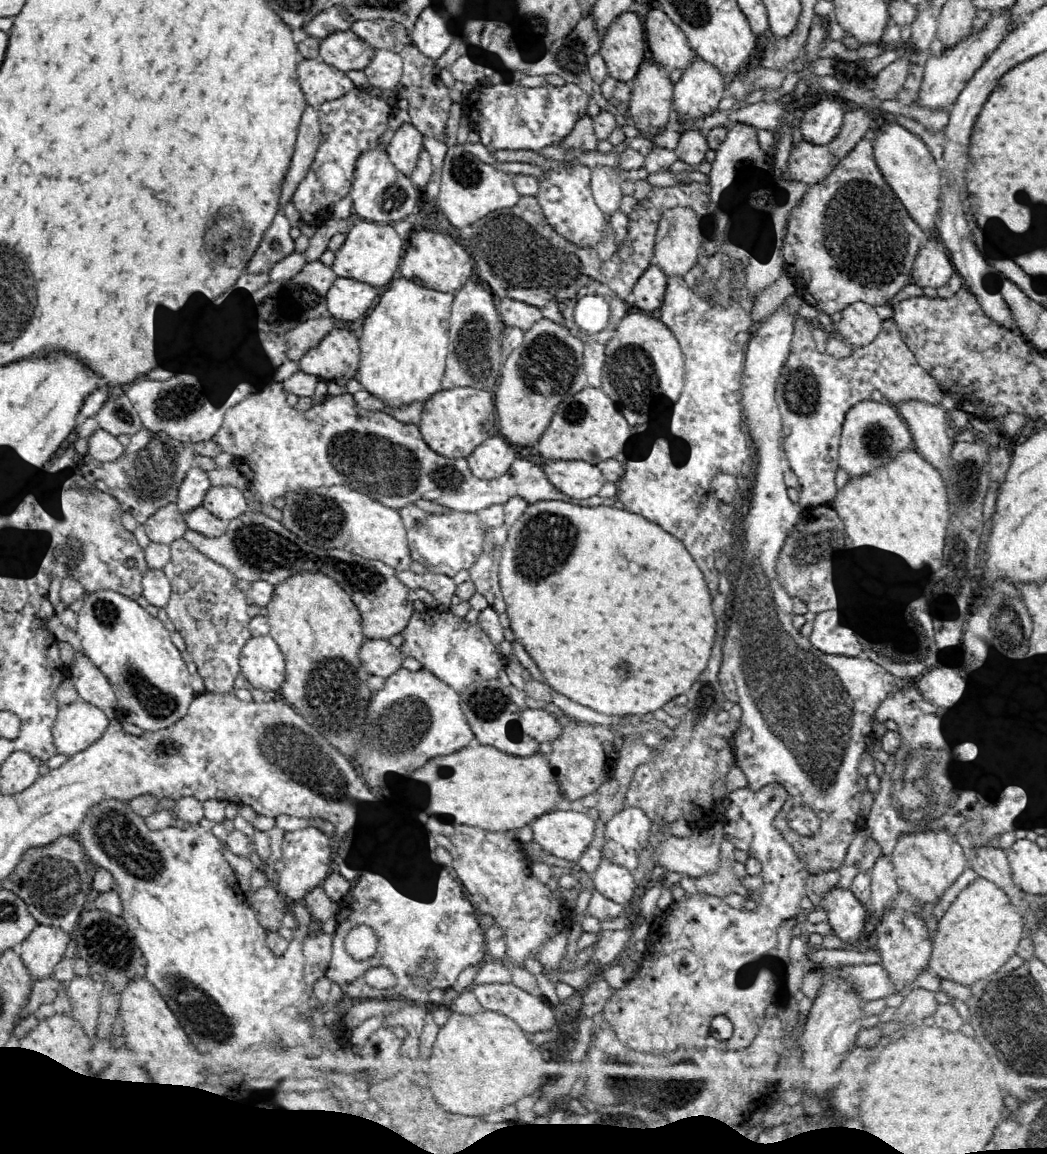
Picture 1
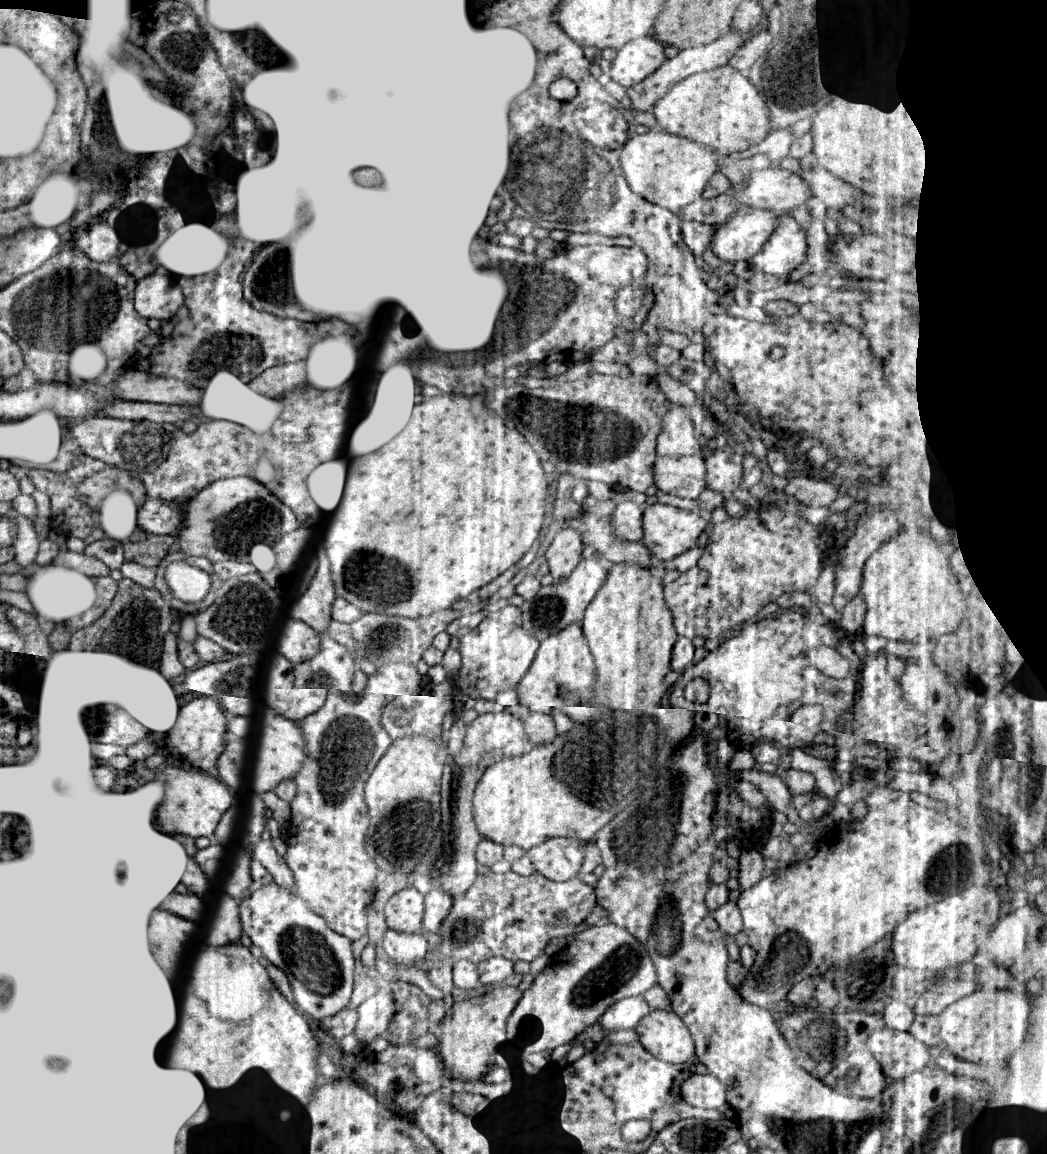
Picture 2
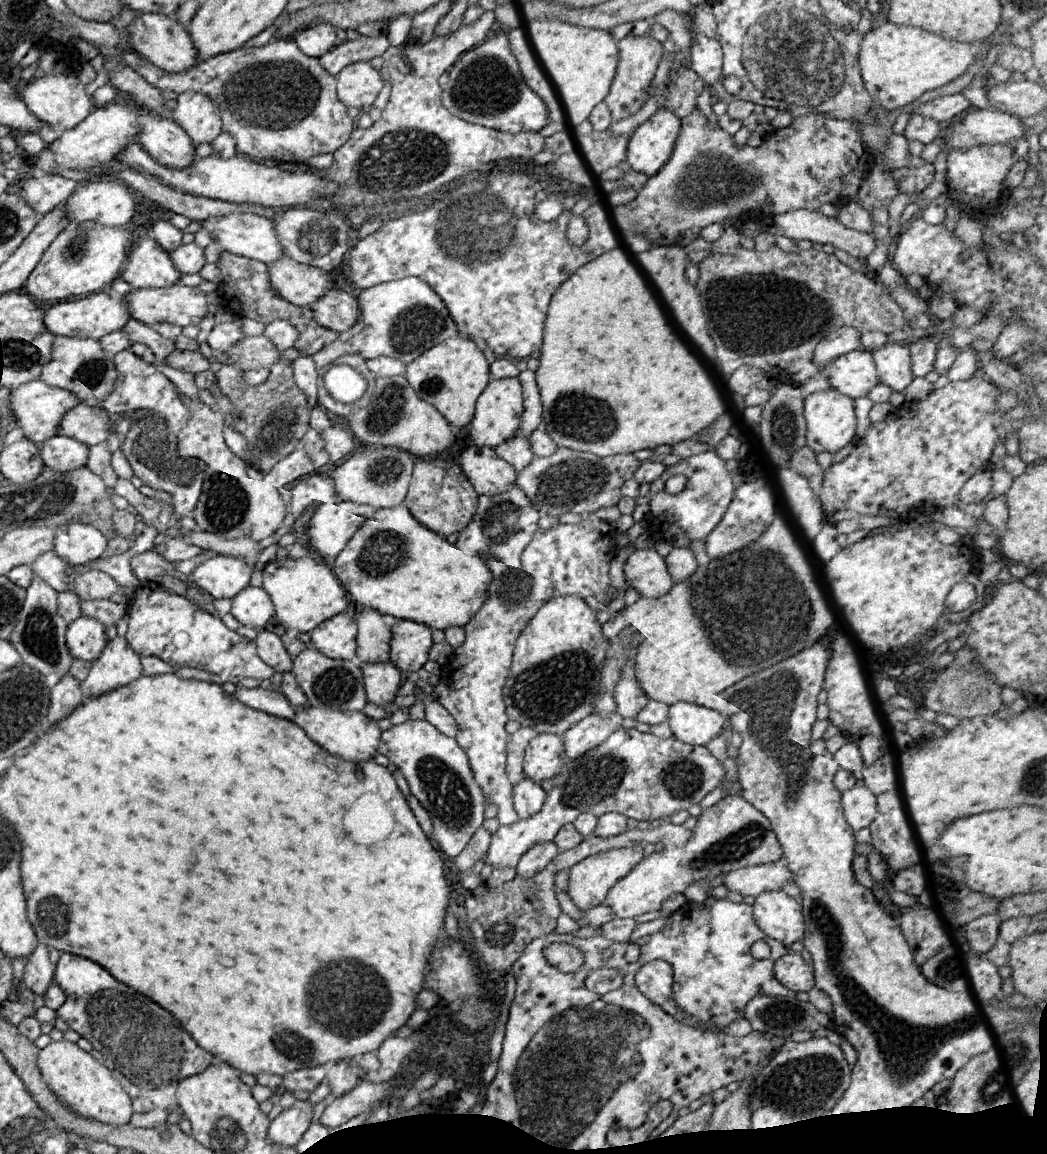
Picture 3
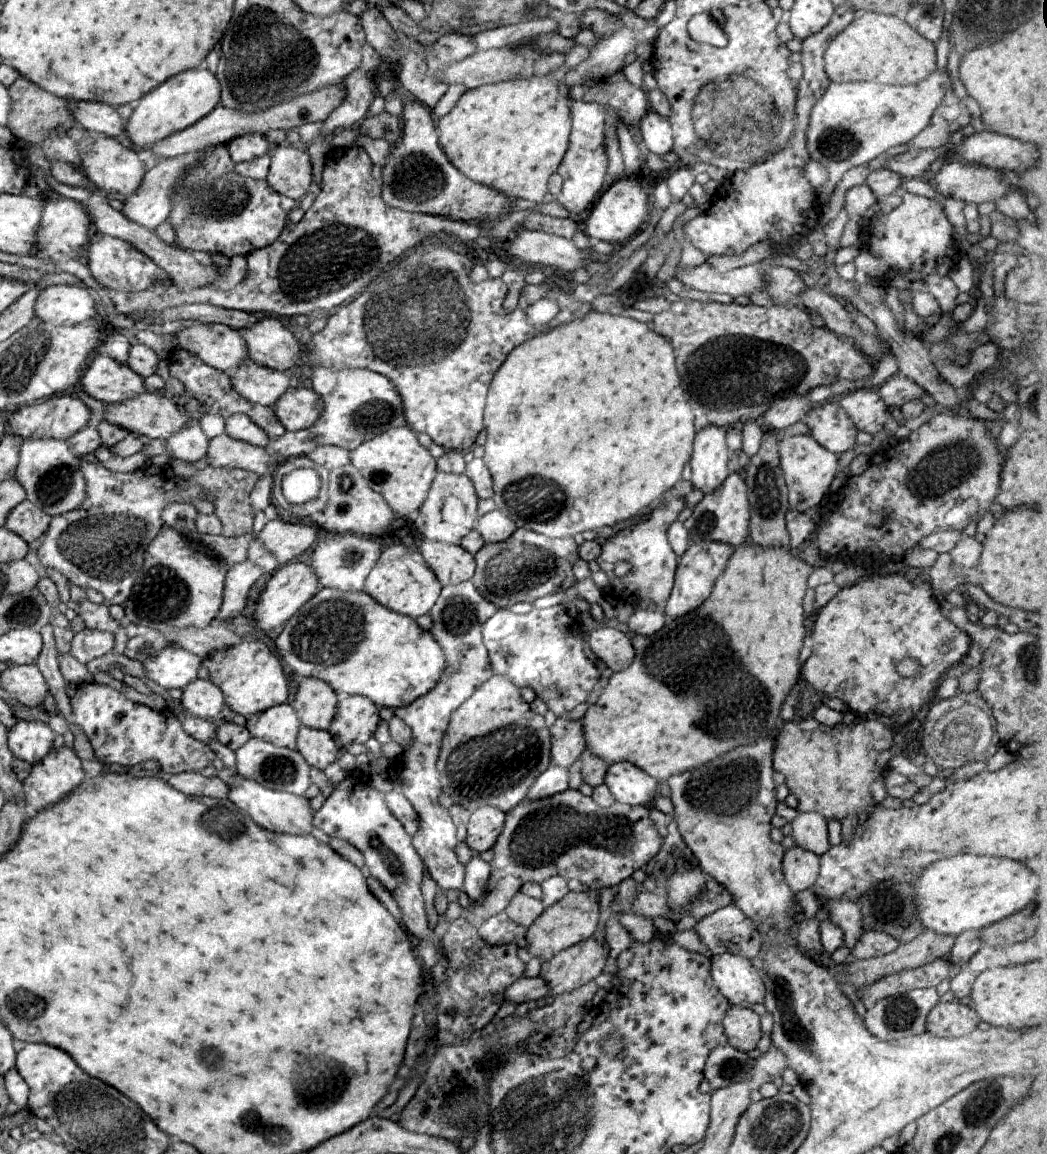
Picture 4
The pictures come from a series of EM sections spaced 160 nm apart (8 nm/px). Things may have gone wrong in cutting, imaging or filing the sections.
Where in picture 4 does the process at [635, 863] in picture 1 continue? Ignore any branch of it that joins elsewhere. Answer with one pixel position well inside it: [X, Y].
[828, 424]

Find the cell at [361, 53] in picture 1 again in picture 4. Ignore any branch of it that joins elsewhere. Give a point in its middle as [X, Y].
[31, 741]

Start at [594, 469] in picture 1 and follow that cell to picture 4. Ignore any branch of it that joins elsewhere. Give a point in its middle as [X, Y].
[451, 507]

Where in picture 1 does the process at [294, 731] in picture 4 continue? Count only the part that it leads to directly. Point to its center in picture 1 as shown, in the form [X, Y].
[346, 300]

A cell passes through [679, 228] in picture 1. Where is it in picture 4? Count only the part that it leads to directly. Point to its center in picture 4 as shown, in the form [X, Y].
[261, 385]

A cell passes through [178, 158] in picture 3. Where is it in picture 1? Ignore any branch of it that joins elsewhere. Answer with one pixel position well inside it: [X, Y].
[820, 122]

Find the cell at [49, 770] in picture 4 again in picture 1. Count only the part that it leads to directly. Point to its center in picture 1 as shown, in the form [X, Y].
[319, 84]

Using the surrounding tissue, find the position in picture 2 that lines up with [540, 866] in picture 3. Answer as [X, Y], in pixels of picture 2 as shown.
[423, 1021]

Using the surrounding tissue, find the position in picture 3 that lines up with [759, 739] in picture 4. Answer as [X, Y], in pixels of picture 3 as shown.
[798, 669]

